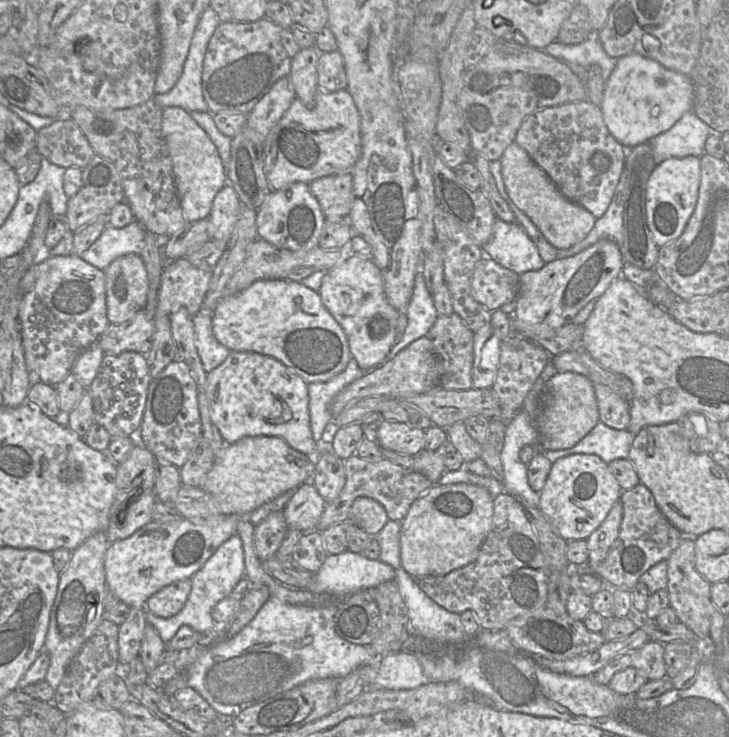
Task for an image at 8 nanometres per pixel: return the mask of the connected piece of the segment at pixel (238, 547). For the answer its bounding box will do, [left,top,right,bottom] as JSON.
[145,535,245,644]

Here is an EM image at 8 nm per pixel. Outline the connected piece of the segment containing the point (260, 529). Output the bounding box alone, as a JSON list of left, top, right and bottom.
[254,511,287,561]

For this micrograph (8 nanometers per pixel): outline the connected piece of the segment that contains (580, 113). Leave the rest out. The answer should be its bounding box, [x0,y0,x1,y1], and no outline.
[515,99,626,219]

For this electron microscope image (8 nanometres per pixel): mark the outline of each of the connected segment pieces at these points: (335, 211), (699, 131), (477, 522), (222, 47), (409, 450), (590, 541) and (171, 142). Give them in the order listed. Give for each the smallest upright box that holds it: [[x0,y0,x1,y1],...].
[[309,174,352,220],[649,110,712,165],[400,483,494,579],[202,17,291,114],[376,420,425,456],[586,500,623,568],[162,107,227,222]]

